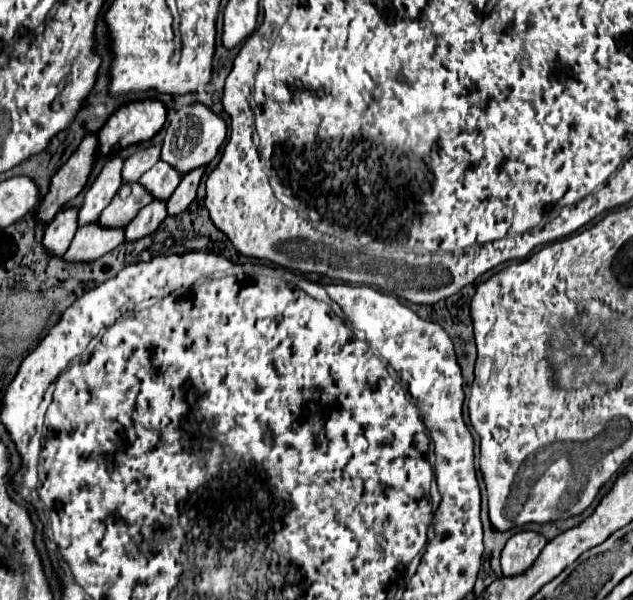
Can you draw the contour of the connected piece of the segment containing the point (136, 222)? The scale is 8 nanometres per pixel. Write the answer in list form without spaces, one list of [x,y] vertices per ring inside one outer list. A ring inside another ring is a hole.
[[[151,201],[147,207],[143,207],[137,217],[125,227],[125,241],[131,243],[131,241],[139,241],[151,233],[157,231],[157,227],[161,225],[161,221],[167,217],[167,211],[165,211],[165,203],[157,203],[157,201]]]

